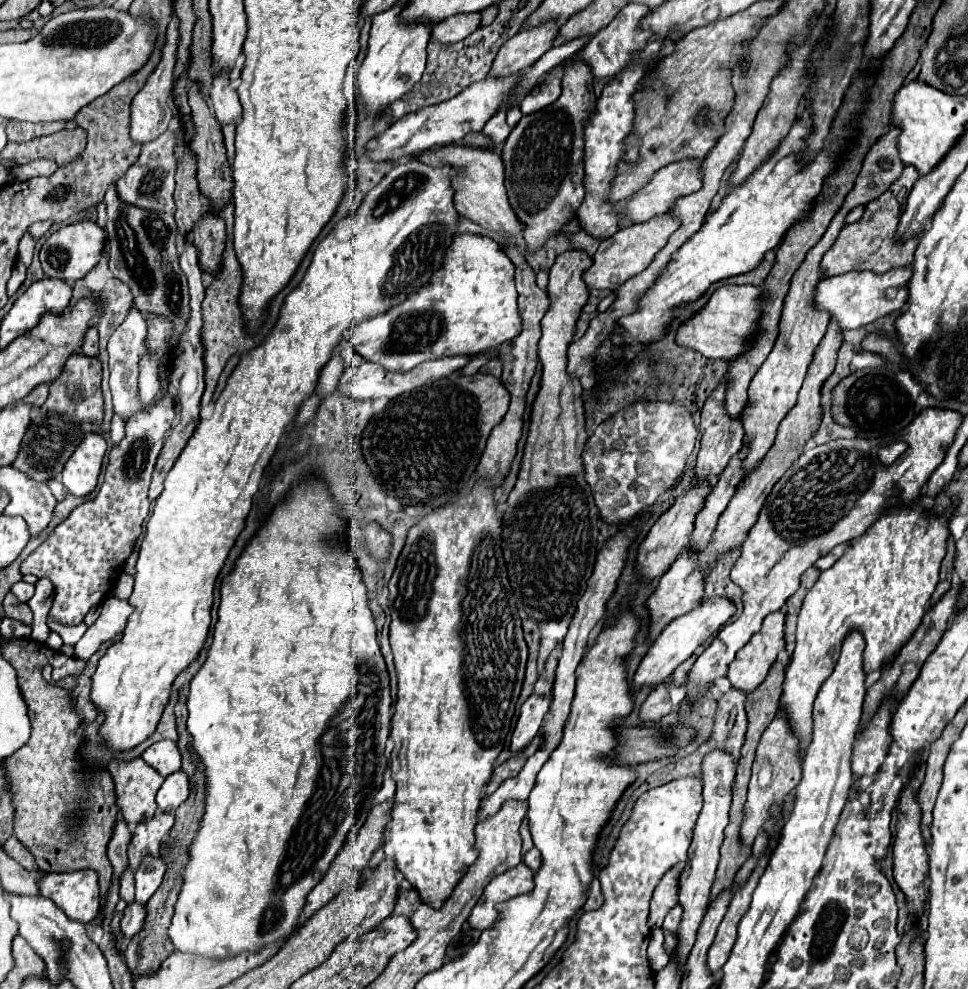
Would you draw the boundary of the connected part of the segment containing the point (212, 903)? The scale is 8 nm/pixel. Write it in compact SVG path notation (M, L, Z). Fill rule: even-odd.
M310 480L306 484L300 484L300 488L294 488L292 494L288 496L288 500L278 506L274 510L274 514L270 516L268 524L258 532L258 536L250 542L250 546L244 550L244 554L236 560L236 568L232 570L232 574L224 580L222 584L222 600L220 600L220 610L218 610L218 622L216 622L216 628L214 628L214 642L208 650L208 658L204 662L204 666L200 668L200 672L194 676L192 684L190 684L190 694L188 694L188 732L192 734L192 748L194 752L198 754L202 766L204 766L204 776L206 776L206 806L204 806L204 814L200 818L200 824L198 824L198 832L192 840L192 844L188 846L188 864L182 868L182 888L180 888L180 894L178 894L178 900L174 904L174 916L172 916L172 924L168 928L168 936L174 944L174 948L178 952L190 952L190 954L196 954L196 956L202 956L202 958L236 958L238 954L242 952L260 952L262 948L270 946L270 944L276 944L276 942L282 942L284 938L288 938L294 928L298 926L300 922L300 914L302 914L302 908L306 904L306 896L308 892L324 878L324 874L328 872L332 860L338 856L338 852L342 850L342 846L346 844L348 840L348 834L350 830L354 828L354 822L356 818L366 818L368 810L372 808L372 798L374 794L380 790L380 784L382 784L382 774L384 774L384 768L386 768L386 756L384 756L384 744L386 744L386 738L390 734L390 686L388 686L388 672L386 672L386 664L384 664L384 658L380 654L380 646L376 642L376 626L374 626L374 618L372 618L372 612L368 608L368 600L366 600L366 586L360 578L360 570L358 570L358 564L354 560L354 556L344 548L344 544L336 544L332 542L332 538L338 538L346 528L346 520L342 518L342 512L340 512L340 506L332 500L330 492L328 492L328 486L324 482L316 482L316 480ZM362 666L368 666L368 670L374 670L376 674L376 680L368 680L368 682L354 682L354 672L360 670Z

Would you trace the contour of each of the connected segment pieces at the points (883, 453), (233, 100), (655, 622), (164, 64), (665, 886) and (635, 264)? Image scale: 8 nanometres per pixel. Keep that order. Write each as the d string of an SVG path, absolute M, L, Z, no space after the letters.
M890 444L890 446L882 448L882 450L880 450L880 460L882 460L882 464L892 464L892 462L896 460L896 456L904 452L904 448L906 448L904 444Z
M228 72L214 76L210 106L220 124L236 124L242 118L242 106L238 102L238 94L228 84Z
M682 552L680 558L670 566L670 570L660 578L658 588L646 600L646 608L648 608L648 614L650 614L650 626L648 626L648 642L650 644L658 638L658 634L664 630L666 624L670 624L674 618L690 612L694 608L694 604L702 600L702 596L704 596L704 576L706 574L696 566L690 552Z
M172 18L170 26L168 26L168 38L166 38L166 46L162 50L162 60L158 64L158 68L150 74L150 78L146 80L144 88L134 96L132 100L132 126L130 126L130 136L136 144L146 144L156 140L160 134L164 134L170 126L170 120L174 116L172 108L168 106L168 96L172 92L172 68L174 68L174 56L176 56L176 44L178 44L178 20Z
M684 862L676 864L672 870L664 874L660 884L656 886L650 904L650 918L648 918L648 924L652 928L660 928L664 914L678 904L678 884L680 884L682 870L684 870Z
M660 214L650 218L648 222L622 228L614 236L606 238L594 254L594 264L582 274L588 290L604 290L604 288L616 290L618 286L622 286L622 282L640 274L654 260L654 256L666 246L670 234L678 230L678 226L680 226L678 220L670 218L668 214Z

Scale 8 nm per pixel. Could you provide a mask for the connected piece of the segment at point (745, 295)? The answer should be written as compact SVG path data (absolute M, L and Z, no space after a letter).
M726 284L710 296L706 306L698 310L692 318L684 320L676 332L676 344L692 348L700 352L706 358L724 358L732 360L742 354L746 348L746 342L756 332L758 322L758 300L762 296L762 290L756 286L738 286L738 284Z

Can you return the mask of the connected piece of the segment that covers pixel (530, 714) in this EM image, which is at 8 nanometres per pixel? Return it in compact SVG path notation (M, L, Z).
M532 694L522 704L520 718L518 718L518 724L516 724L514 734L512 734L510 752L520 752L522 748L526 748L530 744L530 740L538 734L548 708L550 708L550 698L538 696L538 694Z

